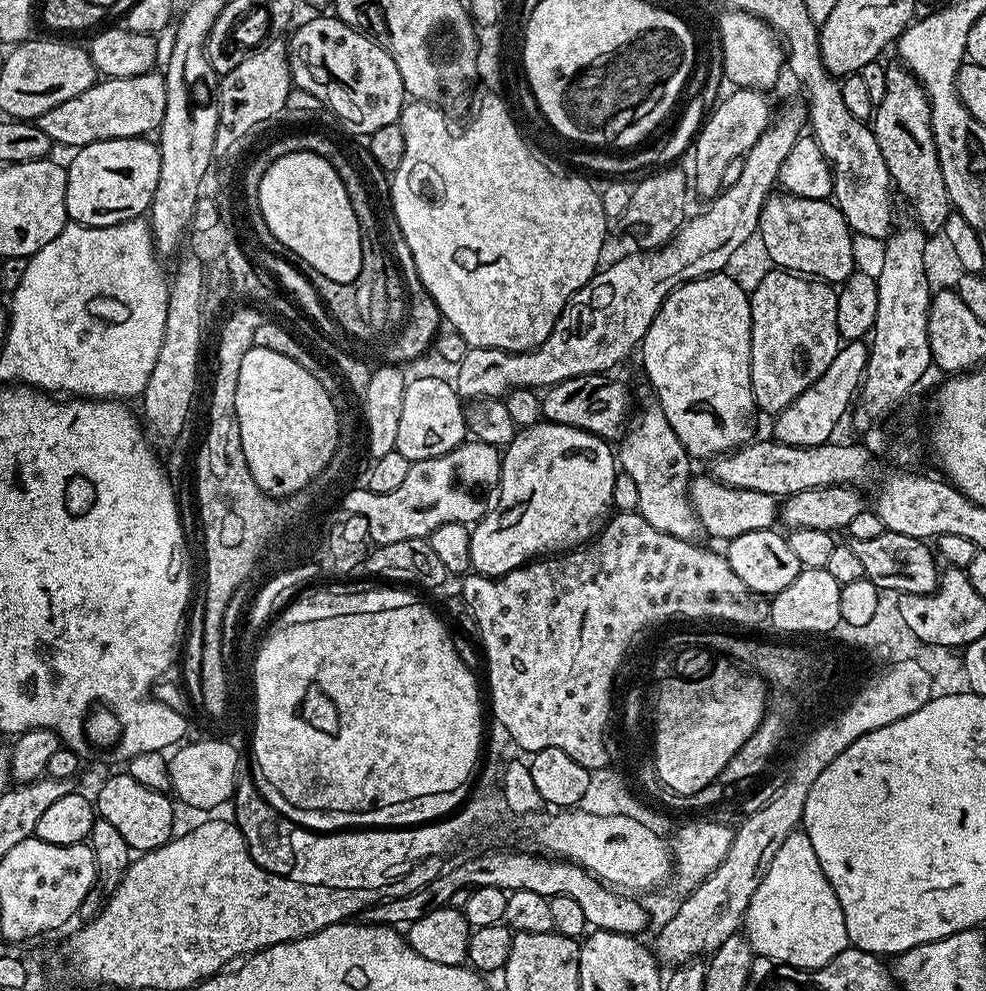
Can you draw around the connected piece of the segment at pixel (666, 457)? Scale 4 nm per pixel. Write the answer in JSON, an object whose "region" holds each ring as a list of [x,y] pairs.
{"region":[[[648,398],[634,420],[635,416],[619,441],[620,448],[618,444],[618,468],[638,486],[638,511],[650,526],[674,538],[692,540],[698,525],[688,501],[688,451],[678,442],[678,434],[674,434],[670,422],[666,422],[666,414],[655,398]]]}

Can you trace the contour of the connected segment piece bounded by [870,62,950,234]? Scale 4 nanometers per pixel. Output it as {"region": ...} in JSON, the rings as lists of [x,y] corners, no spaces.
{"region":[[[895,62],[896,64],[888,64],[884,69],[886,74],[886,94],[880,104],[875,105],[874,108],[874,119],[871,121],[870,127],[873,132],[876,134],[876,141],[878,146],[882,150],[882,158],[886,162],[886,166],[889,168],[889,174],[891,179],[894,181],[895,187],[898,189],[900,187],[900,192],[905,196],[906,199],[912,203],[912,208],[916,211],[916,220],[915,223],[919,227],[923,228],[925,233],[932,234],[932,232],[939,233],[943,229],[946,218],[948,217],[950,211],[950,201],[948,199],[948,191],[946,190],[946,182],[944,181],[944,175],[942,174],[942,166],[940,165],[940,159],[938,158],[938,150],[936,149],[936,139],[932,133],[932,106],[928,93],[924,91],[924,85],[908,71],[907,67],[903,63]]]}

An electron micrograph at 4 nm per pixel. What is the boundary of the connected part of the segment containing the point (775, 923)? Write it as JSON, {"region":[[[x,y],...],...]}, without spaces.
{"region":[[[803,830],[792,832],[774,854],[774,862],[754,890],[744,912],[742,932],[747,936],[756,956],[765,956],[777,960],[779,964],[789,964],[791,968],[805,970],[826,966],[835,956],[842,954],[844,948],[849,947],[842,906],[818,862],[818,854],[814,854],[814,846],[810,846],[807,832]]]}

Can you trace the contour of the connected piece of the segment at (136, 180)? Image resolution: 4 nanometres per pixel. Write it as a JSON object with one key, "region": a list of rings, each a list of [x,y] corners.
{"region":[[[151,139],[107,140],[94,142],[79,149],[72,161],[67,161],[68,185],[66,186],[66,210],[69,221],[84,224],[88,228],[105,228],[127,220],[143,217],[156,199],[156,187],[160,181],[160,149]]]}

